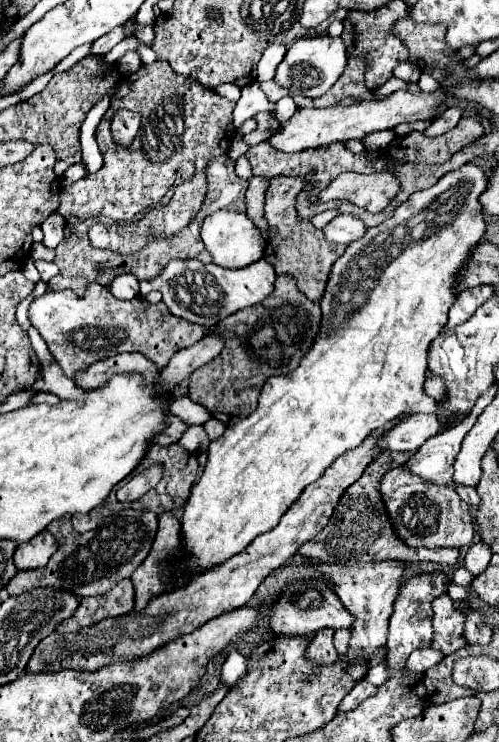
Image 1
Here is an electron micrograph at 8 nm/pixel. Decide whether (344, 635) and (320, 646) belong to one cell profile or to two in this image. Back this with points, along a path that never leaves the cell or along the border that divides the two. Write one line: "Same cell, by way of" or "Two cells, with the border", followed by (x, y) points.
Two cells, with the border (335, 631), (333, 639), (334, 648), (337, 651), (339, 651), (341, 655)

